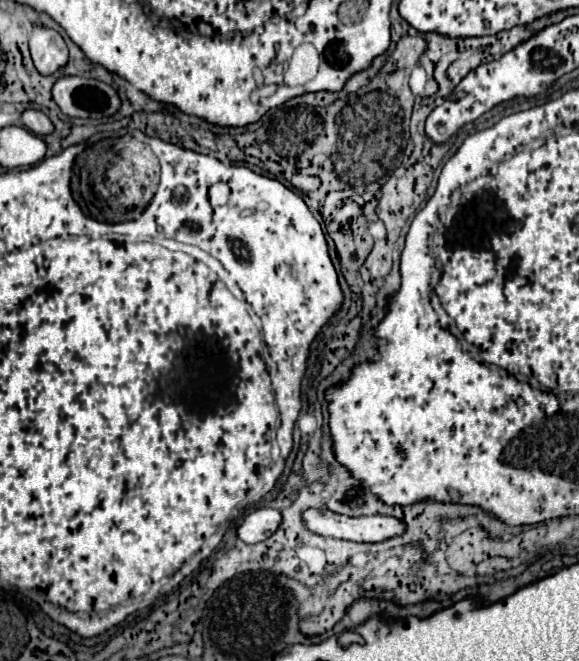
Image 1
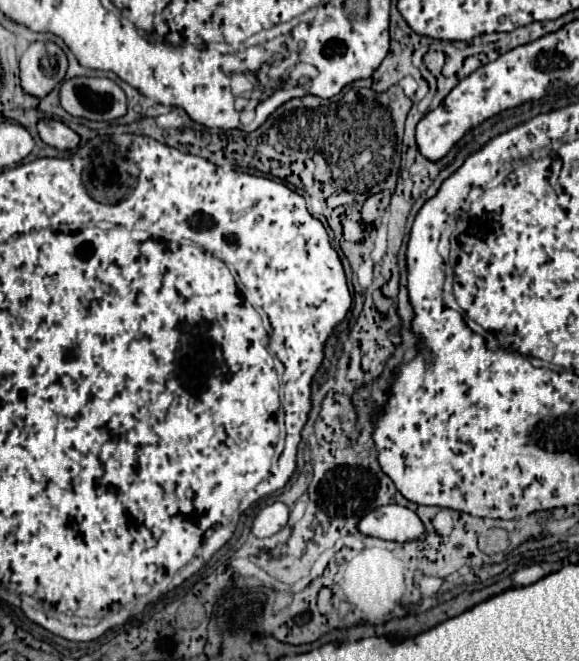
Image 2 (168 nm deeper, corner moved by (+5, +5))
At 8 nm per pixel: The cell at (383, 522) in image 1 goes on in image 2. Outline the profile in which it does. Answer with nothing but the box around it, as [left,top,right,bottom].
[357,505,423,541]

